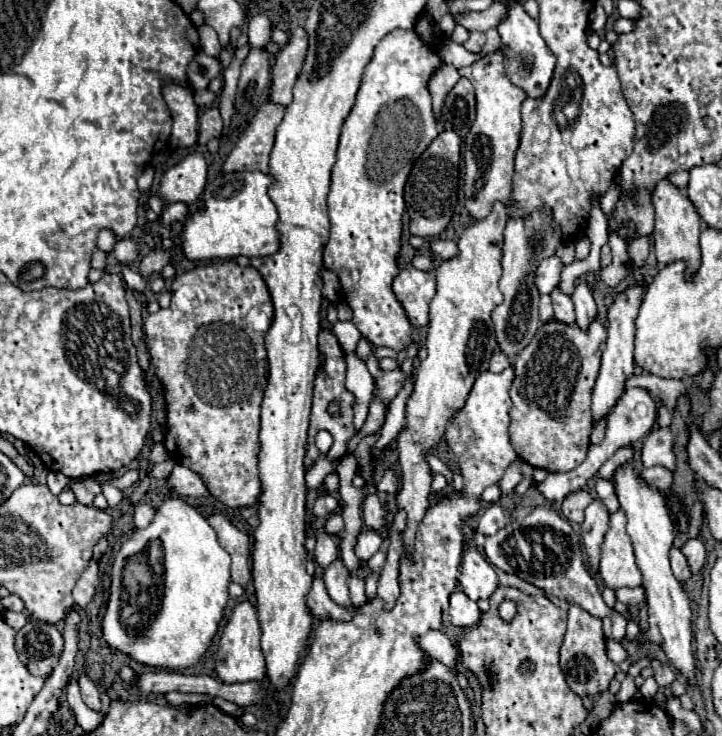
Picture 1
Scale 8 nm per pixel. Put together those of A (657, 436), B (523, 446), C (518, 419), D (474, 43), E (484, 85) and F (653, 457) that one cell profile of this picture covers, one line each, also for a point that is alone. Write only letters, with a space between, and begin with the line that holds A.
A F
B C
D
E

